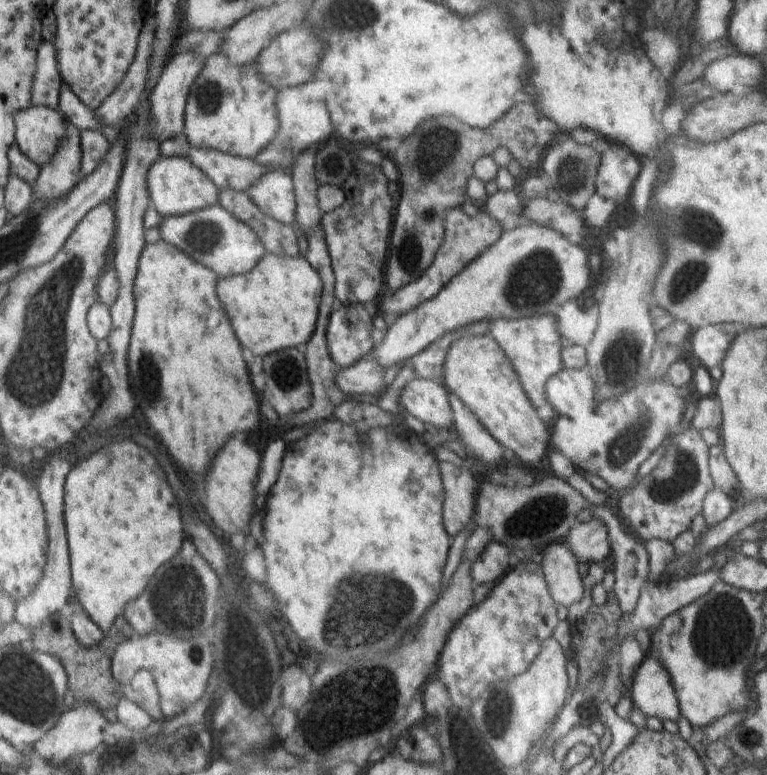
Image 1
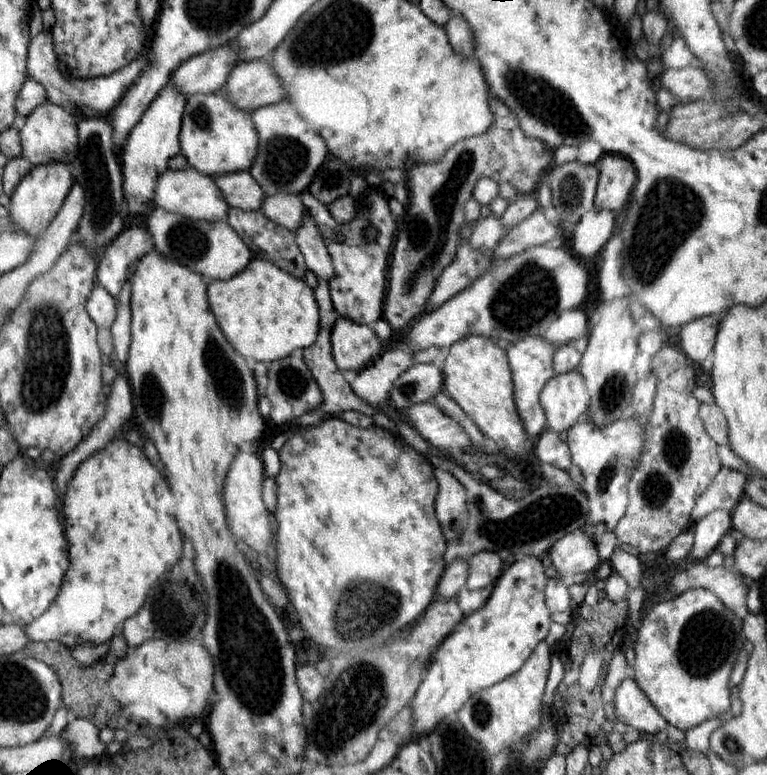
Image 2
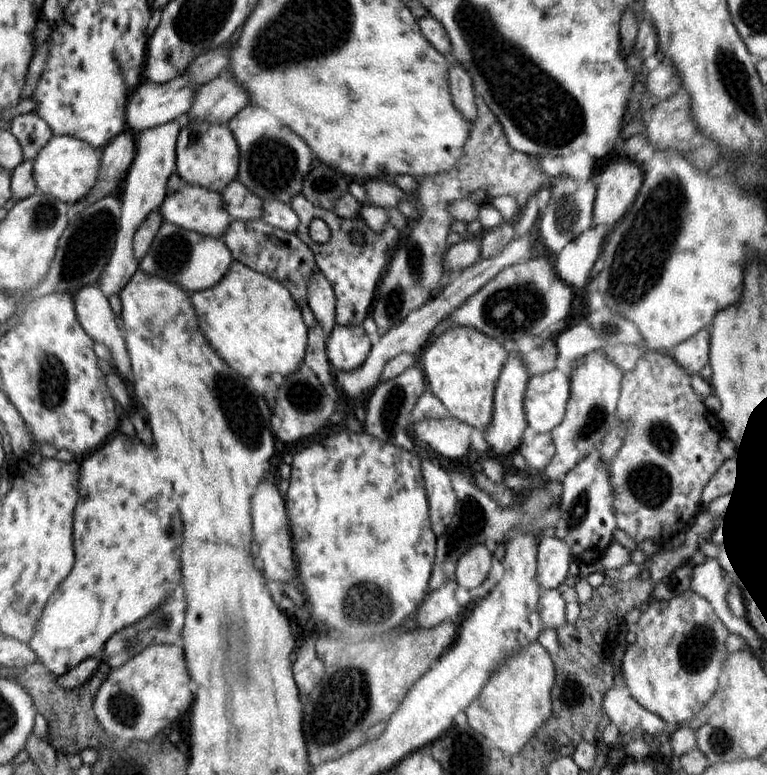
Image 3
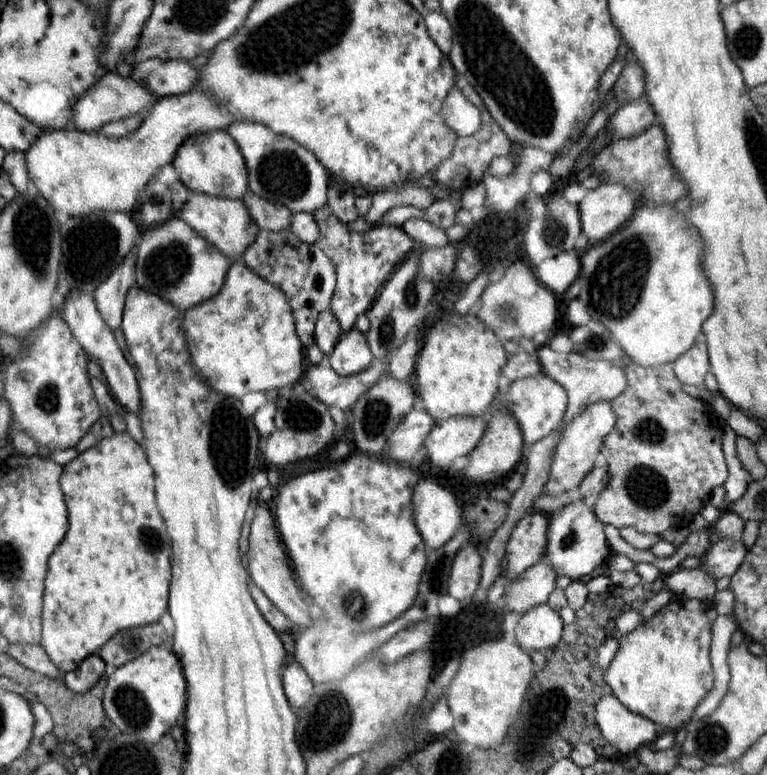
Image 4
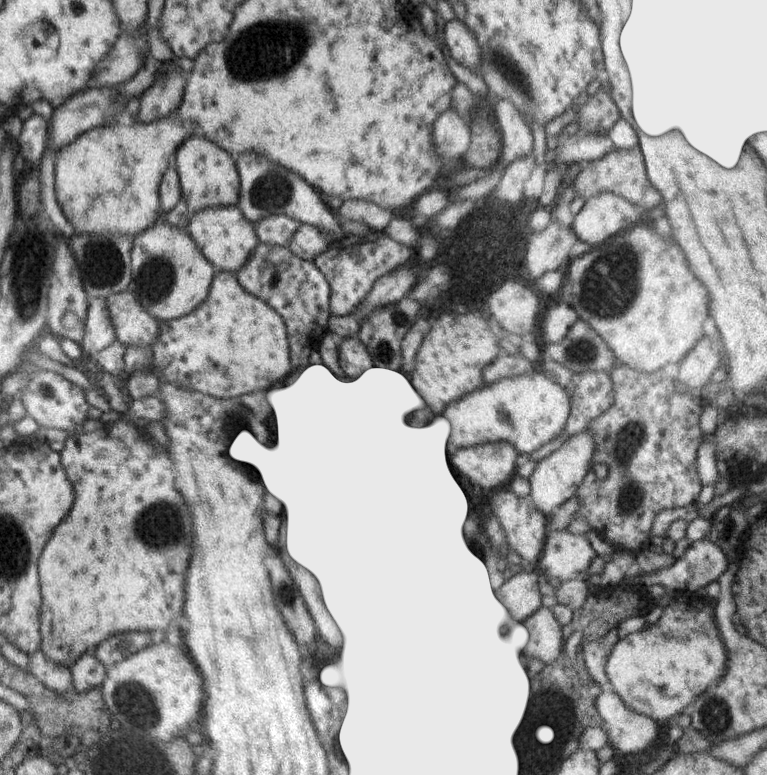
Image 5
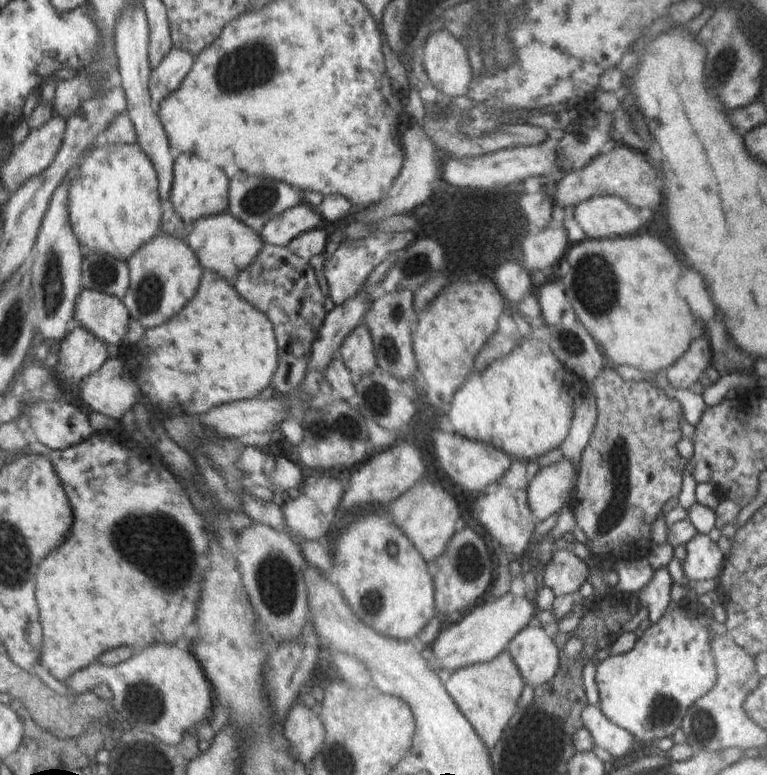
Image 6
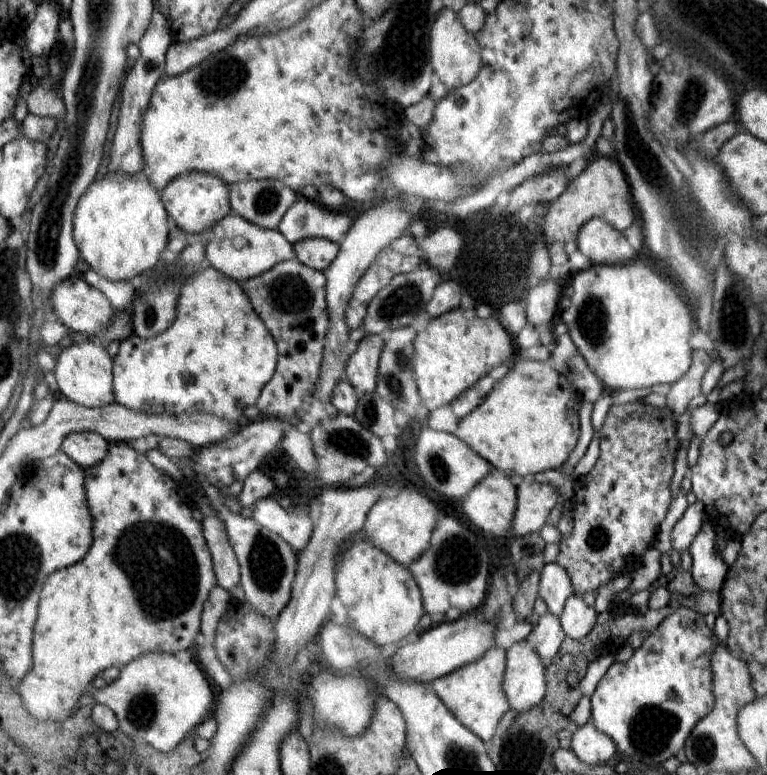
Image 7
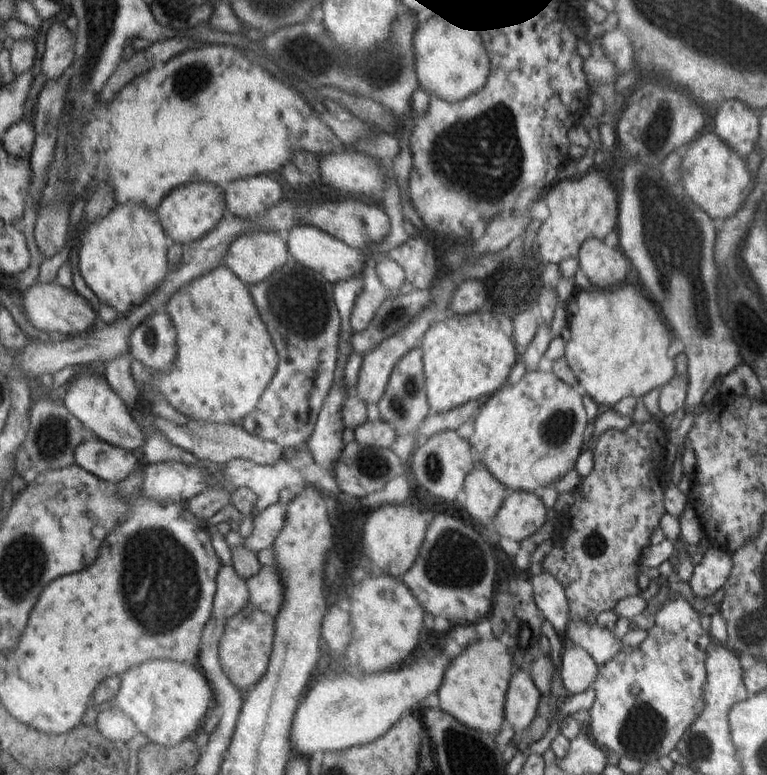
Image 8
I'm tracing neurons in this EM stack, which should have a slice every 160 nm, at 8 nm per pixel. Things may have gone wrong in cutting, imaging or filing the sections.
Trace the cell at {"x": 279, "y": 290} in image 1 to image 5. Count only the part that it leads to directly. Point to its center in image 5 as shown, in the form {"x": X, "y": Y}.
{"x": 232, "y": 348}

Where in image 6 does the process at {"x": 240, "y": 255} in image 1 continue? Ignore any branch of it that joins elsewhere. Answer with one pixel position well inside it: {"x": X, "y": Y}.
{"x": 163, "y": 277}

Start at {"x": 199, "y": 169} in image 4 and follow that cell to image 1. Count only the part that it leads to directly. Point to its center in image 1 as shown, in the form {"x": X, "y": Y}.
{"x": 230, "y": 109}

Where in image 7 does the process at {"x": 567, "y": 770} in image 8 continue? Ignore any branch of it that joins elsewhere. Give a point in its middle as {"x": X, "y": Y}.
{"x": 594, "y": 749}

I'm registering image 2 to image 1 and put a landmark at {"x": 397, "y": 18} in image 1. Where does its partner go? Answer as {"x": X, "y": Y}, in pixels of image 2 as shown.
{"x": 401, "y": 27}

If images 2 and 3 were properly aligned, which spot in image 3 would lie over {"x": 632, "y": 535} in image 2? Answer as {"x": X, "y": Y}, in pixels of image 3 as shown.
{"x": 631, "y": 529}

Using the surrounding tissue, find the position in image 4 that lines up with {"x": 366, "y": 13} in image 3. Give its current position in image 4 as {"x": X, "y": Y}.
{"x": 377, "y": 7}

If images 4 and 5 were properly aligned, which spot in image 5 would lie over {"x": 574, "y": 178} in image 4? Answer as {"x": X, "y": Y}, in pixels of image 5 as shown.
{"x": 575, "y": 177}

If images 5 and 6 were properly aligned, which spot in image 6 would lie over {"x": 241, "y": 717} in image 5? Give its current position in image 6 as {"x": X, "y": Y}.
{"x": 234, "y": 711}

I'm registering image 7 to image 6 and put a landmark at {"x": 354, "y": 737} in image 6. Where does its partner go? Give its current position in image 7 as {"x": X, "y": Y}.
{"x": 344, "y": 727}

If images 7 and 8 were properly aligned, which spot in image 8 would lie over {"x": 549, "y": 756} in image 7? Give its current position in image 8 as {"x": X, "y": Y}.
{"x": 561, "y": 752}

